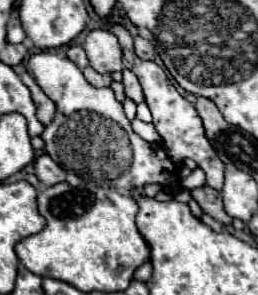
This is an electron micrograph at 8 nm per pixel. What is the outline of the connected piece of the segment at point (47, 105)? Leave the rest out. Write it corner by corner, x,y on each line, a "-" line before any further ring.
22,72
20,78
22,78
24,86
28,86
28,90
32,92
32,100
34,100
34,104
36,104
36,116
38,116
38,120
40,120
42,124
48,124
48,122
54,118
54,112
56,112
54,102
42,92
42,88
36,84
36,80
32,78
32,74

